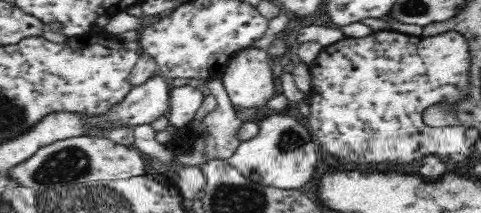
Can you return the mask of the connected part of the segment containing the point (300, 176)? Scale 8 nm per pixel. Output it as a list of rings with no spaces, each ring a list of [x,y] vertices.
[[[293,108],[288,113],[268,115],[261,121],[258,121],[258,125],[258,135],[240,143],[240,147],[238,147],[232,157],[227,159],[227,162],[250,181],[277,187],[278,189],[302,189],[308,181],[312,181],[312,177],[317,174],[316,169],[318,169],[318,150],[316,144],[312,142],[308,127],[296,113],[296,110]]]

